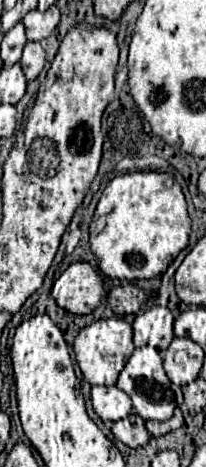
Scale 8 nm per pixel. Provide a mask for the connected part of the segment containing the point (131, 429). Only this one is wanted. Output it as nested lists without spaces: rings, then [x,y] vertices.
[[[130,414],[122,420],[118,420],[114,426],[112,426],[112,434],[124,442],[126,446],[130,448],[138,448],[138,446],[144,446],[148,440],[150,440],[150,434],[144,426],[144,420],[136,414]]]

